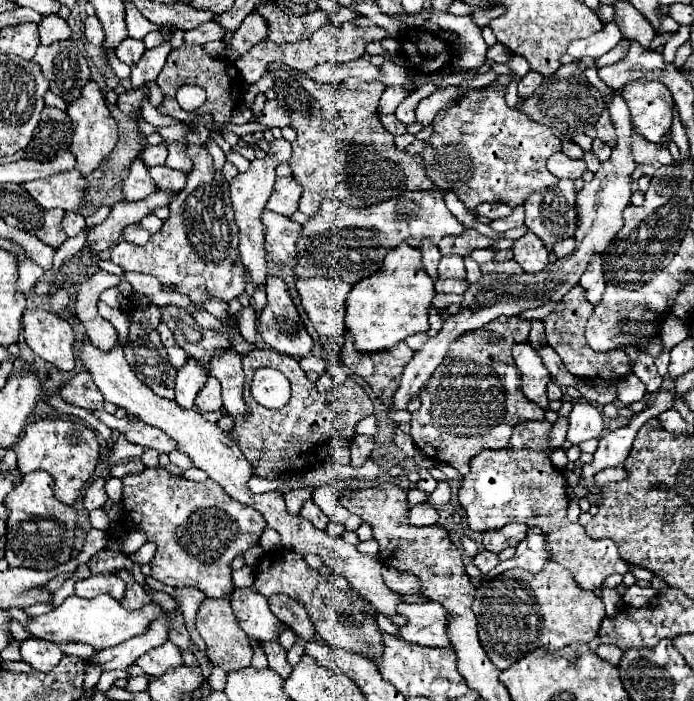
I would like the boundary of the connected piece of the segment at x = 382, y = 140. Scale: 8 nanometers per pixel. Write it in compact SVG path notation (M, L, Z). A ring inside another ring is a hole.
M274 72L276 84L274 90L278 92L278 102L286 112L290 112L290 126L296 130L296 140L292 142L292 158L288 160L292 168L292 176L302 184L302 200L300 212L312 216L322 206L322 200L342 200L344 204L354 206L370 206L390 196L400 196L402 192L410 190L432 190L430 178L422 164L422 154L408 154L394 144L394 134L390 134L384 124L380 122L378 114L378 100L384 92L384 84L380 82L364 82L358 78L344 80L340 84L320 84L310 78L290 76L288 72Z

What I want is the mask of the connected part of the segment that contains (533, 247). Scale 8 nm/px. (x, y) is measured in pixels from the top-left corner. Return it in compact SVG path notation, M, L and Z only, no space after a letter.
M528 232L522 238L514 240L512 252L514 252L514 260L522 266L524 272L534 274L548 266L548 250L542 244L542 240L534 236L534 232Z

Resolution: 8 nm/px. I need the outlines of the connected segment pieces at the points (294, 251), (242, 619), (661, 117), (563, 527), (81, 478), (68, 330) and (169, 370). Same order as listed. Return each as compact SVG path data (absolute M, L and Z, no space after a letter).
M270 210L264 212L262 222L266 226L266 252L268 256L280 264L280 266L288 266L294 268L296 264L296 256L298 256L298 246L296 240L302 232L302 226L294 220L290 220L288 216L282 214L274 214Z
M236 588L232 594L232 608L242 630L258 642L280 642L280 620L270 612L270 606L258 592L250 588Z
M634 80L622 88L622 96L630 108L634 128L650 142L660 142L670 134L674 120L674 98L660 82Z
M526 420L526 422L518 424L518 428L514 428L512 438L510 438L506 448L486 450L486 452L480 452L478 456L474 456L474 460L470 462L470 474L466 474L462 478L458 500L460 500L462 508L466 510L466 522L472 530L478 530L478 532L498 530L498 528L502 528L506 524L512 524L512 522L522 522L530 528L532 526L542 528L542 532L546 532L548 542L550 542L552 560L556 560L558 564L568 568L580 588L596 590L596 588L602 586L602 582L610 574L626 574L630 566L620 558L618 548L612 540L591 538L584 532L584 526L568 522L568 518L566 518L566 508L568 508L566 486L568 484L566 484L564 474L558 468L554 468L550 458L548 458L550 432L552 432L552 422L548 422L548 420L542 420L542 422Z
M40 420L30 424L22 440L14 446L14 450L18 454L18 468L24 474L46 470L56 480L54 494L64 504L76 502L76 498L86 488L100 460L100 444L94 430L84 424L74 424L64 420Z
M24 310L22 328L26 344L46 362L60 370L74 370L74 330L68 320L46 310Z
M130 320L124 356L138 380L150 386L158 396L174 398L176 370L172 368L158 330L152 324Z

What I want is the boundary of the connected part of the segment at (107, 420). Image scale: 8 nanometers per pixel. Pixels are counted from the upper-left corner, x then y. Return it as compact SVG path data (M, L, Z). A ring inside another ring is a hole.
M94 412L94 416L106 424L110 430L118 430L128 442L132 444L140 444L140 446L148 446L154 448L158 452L166 452L170 454L172 450L176 450L176 444L158 428L150 426L150 424L142 424L140 420L130 420L130 418L116 418L108 412Z

